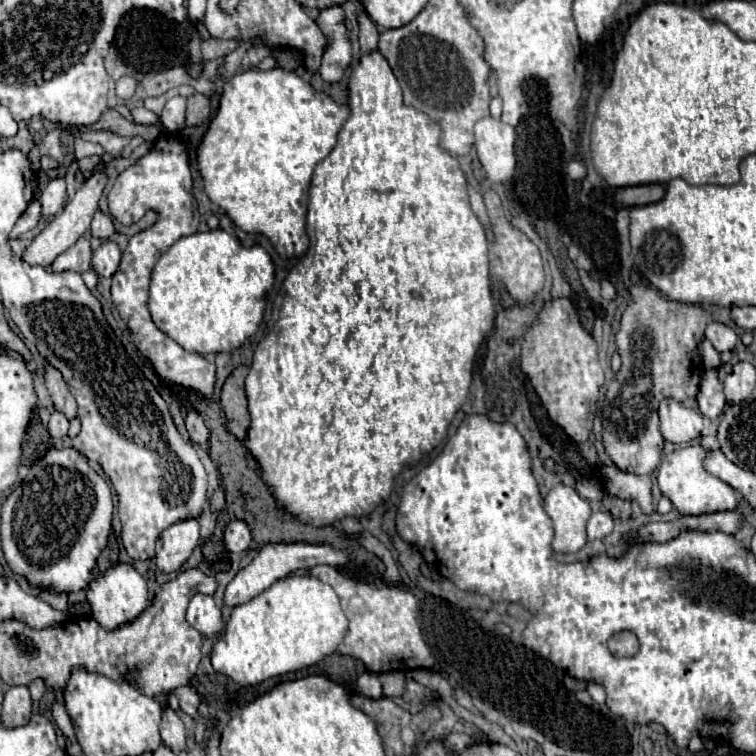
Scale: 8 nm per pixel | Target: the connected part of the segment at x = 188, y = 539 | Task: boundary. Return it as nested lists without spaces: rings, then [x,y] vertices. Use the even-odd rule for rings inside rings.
[[[194,518],[176,522],[174,526],[166,528],[156,542],[156,570],[162,574],[178,572],[198,546],[198,536],[200,524]]]

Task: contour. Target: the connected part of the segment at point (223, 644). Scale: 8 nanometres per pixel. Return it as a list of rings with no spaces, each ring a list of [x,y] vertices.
[[[288,575],[268,590],[232,610],[226,630],[212,644],[212,666],[240,686],[256,686],[268,678],[312,666],[342,642],[348,620],[336,592],[317,578]]]

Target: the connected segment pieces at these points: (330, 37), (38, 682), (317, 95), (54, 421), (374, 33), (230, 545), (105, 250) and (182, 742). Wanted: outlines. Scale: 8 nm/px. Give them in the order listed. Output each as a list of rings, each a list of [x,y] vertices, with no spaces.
[[[340,4],[322,8],[316,16],[316,22],[326,38],[326,48],[320,66],[320,76],[326,82],[340,82],[352,62],[352,44],[344,18],[346,14]]]
[[[34,678],[32,682],[30,682],[30,692],[32,692],[32,698],[34,698],[34,712],[38,712],[38,700],[40,700],[40,696],[44,694],[44,682],[42,682],[42,678]]]
[[[254,66],[236,74],[224,84],[220,108],[198,146],[196,162],[208,198],[224,208],[230,220],[244,232],[264,234],[282,258],[302,256],[308,248],[306,212],[312,172],[334,148],[336,136],[348,116],[350,110],[346,104],[336,104],[328,94],[314,90],[290,70],[260,70]]]
[[[54,412],[48,422],[48,432],[52,438],[64,438],[68,434],[68,418],[62,412]]]
[[[360,12],[358,22],[360,22],[360,48],[362,48],[362,52],[364,54],[374,52],[376,44],[378,44],[378,30],[376,30],[376,26],[372,24],[372,20],[368,20],[366,12]]]
[[[232,520],[226,526],[224,538],[222,538],[226,550],[230,550],[230,552],[244,552],[244,550],[248,550],[250,540],[252,540],[252,536],[248,532],[248,526],[242,520]]]
[[[104,240],[100,244],[100,248],[94,250],[94,254],[92,254],[92,268],[98,272],[98,276],[110,278],[120,264],[120,256],[122,256],[122,252],[120,252],[118,244],[112,240]]]
[[[172,708],[164,710],[162,724],[160,724],[160,736],[162,736],[164,744],[174,754],[180,754],[186,748],[186,730],[184,730],[184,724],[182,724],[182,720],[176,716],[176,712]]]

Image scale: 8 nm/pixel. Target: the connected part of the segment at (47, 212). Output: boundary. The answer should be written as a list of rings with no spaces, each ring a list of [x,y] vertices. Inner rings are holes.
[[[64,178],[50,180],[40,194],[40,202],[42,202],[44,220],[48,216],[56,216],[66,204],[66,182],[64,182]]]

